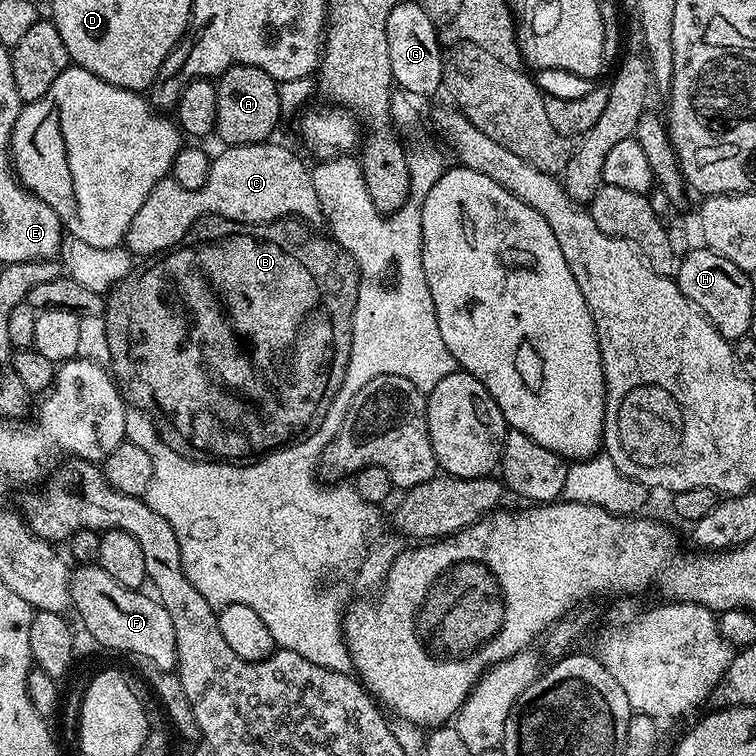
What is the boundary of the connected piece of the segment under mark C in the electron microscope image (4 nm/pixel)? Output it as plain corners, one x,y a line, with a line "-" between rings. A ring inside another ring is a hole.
272,143
225,147
223,149
225,152
213,159
212,169
206,178
206,186
198,190
182,190
182,186
178,186
178,182
174,182
171,178
160,180
158,186
154,186
154,190
146,194
146,202
142,202
138,214
134,214
134,222
130,222
126,230
124,244
128,251
136,258
147,258
167,252
177,247
183,241
184,235
207,215
221,216
239,224
269,224
285,218
295,218
301,222
321,219
320,203
318,194
314,191
309,165
304,165
290,149

